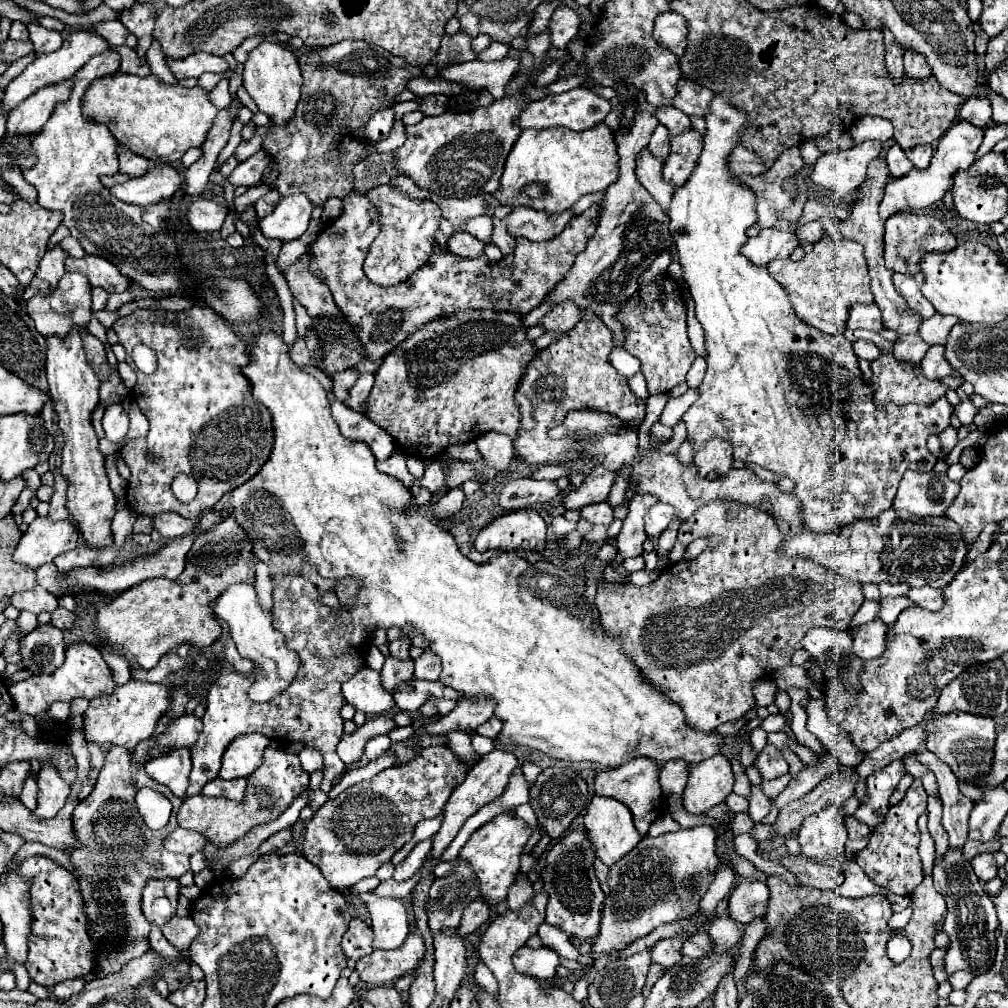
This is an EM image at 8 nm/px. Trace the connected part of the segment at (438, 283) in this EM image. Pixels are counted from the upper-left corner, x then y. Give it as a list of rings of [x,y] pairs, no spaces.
[[[353,190],[343,198],[341,216],[333,224],[325,224],[317,240],[311,244],[309,270],[329,284],[337,308],[345,320],[357,328],[357,336],[361,336],[361,342],[365,344],[365,358],[379,362],[419,326],[425,326],[427,320],[435,320],[437,316],[485,308],[527,314],[537,308],[553,286],[565,278],[575,256],[585,250],[587,240],[595,232],[599,210],[601,202],[591,204],[565,226],[561,236],[555,236],[553,240],[531,242],[515,238],[515,252],[495,264],[491,264],[485,254],[479,258],[461,258],[449,248],[443,250],[433,242],[433,256],[413,272],[413,276],[393,288],[381,288],[363,272],[363,260],[379,232],[379,212],[373,208],[373,202],[365,192]]]

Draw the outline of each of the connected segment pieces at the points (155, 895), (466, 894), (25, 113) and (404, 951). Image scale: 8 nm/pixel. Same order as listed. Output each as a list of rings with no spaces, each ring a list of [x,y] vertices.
[[[149,880],[143,888],[143,914],[151,924],[167,924],[177,910],[179,880]]]
[[[465,860],[459,862],[455,874],[447,878],[437,878],[431,884],[429,890],[429,902],[427,902],[427,916],[429,916],[429,928],[433,934],[447,930],[455,932],[461,920],[461,912],[467,904],[477,900],[477,880],[473,870]]]
[[[63,80],[61,84],[49,84],[37,90],[33,96],[25,98],[23,104],[13,108],[13,112],[9,114],[7,132],[15,136],[15,134],[33,134],[35,130],[41,130],[49,116],[53,114],[53,108],[69,100],[71,88],[73,82]]]
[[[409,934],[405,944],[397,950],[375,950],[369,956],[363,956],[363,960],[357,960],[357,974],[367,984],[391,984],[397,978],[411,974],[421,956],[425,954],[425,944],[419,934]]]

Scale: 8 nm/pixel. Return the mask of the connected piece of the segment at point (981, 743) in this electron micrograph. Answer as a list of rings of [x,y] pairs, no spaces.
[[[951,712],[945,716],[939,716],[937,720],[925,722],[927,730],[927,750],[937,754],[939,760],[943,760],[949,768],[953,768],[953,774],[957,780],[973,784],[977,778],[987,776],[991,772],[989,764],[993,762],[993,744],[997,738],[995,722],[987,716],[973,716],[965,712]]]

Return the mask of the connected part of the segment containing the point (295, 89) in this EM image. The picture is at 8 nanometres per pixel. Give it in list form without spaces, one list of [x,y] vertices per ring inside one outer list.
[[[261,42],[255,50],[251,50],[247,62],[243,64],[243,86],[257,104],[259,112],[265,112],[275,126],[285,126],[295,116],[295,106],[301,90],[301,70],[297,58],[283,44]]]

